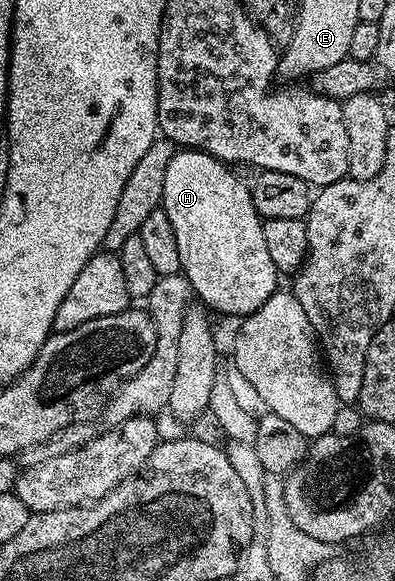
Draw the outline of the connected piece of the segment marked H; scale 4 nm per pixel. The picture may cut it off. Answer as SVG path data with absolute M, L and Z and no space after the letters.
M179 151L168 165L161 207L173 223L177 235L177 255L181 255L179 268L190 283L194 296L199 297L208 310L228 313L242 319L257 311L280 288L281 274L269 256L265 244L264 218L255 210L248 182L238 177L234 168L207 153Z

